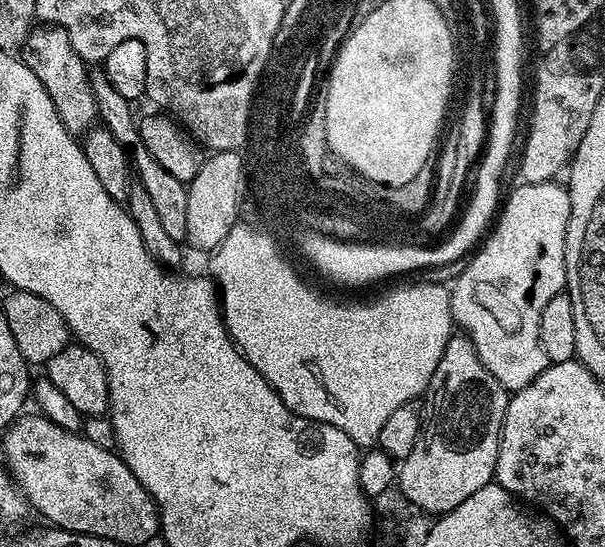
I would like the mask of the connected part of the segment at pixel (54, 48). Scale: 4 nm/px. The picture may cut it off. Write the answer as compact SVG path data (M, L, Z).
M50 25L36 26L23 43L21 58L29 69L33 69L33 73L37 73L37 81L45 85L45 93L49 93L49 101L53 101L53 109L57 109L61 125L65 125L71 135L82 137L96 126L99 110L93 97L89 67L73 49L65 29Z

